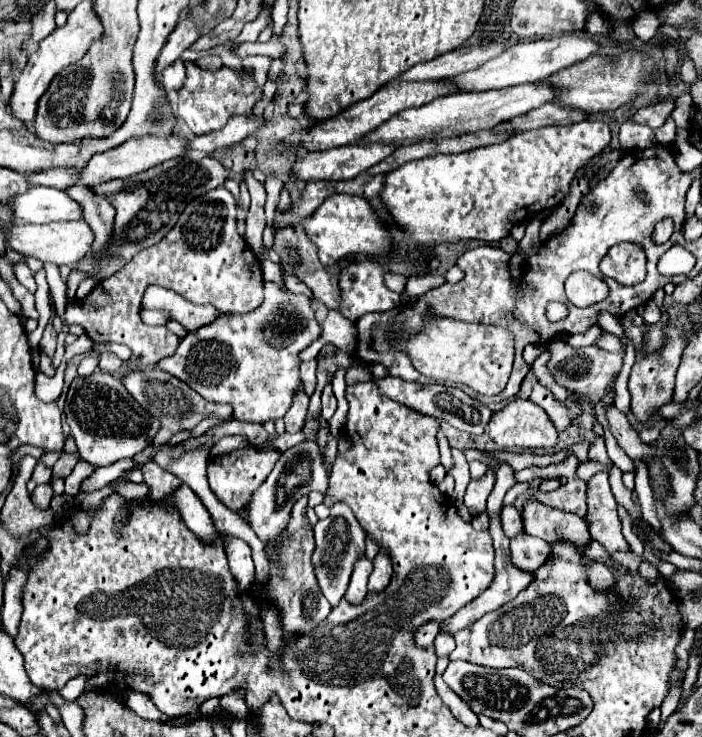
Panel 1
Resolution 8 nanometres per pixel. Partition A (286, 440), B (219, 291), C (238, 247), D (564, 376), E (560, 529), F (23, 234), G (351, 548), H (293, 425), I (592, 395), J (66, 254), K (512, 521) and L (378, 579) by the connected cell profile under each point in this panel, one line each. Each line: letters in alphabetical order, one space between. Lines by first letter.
A
B C
D I
E
F J
G
H
K
L

